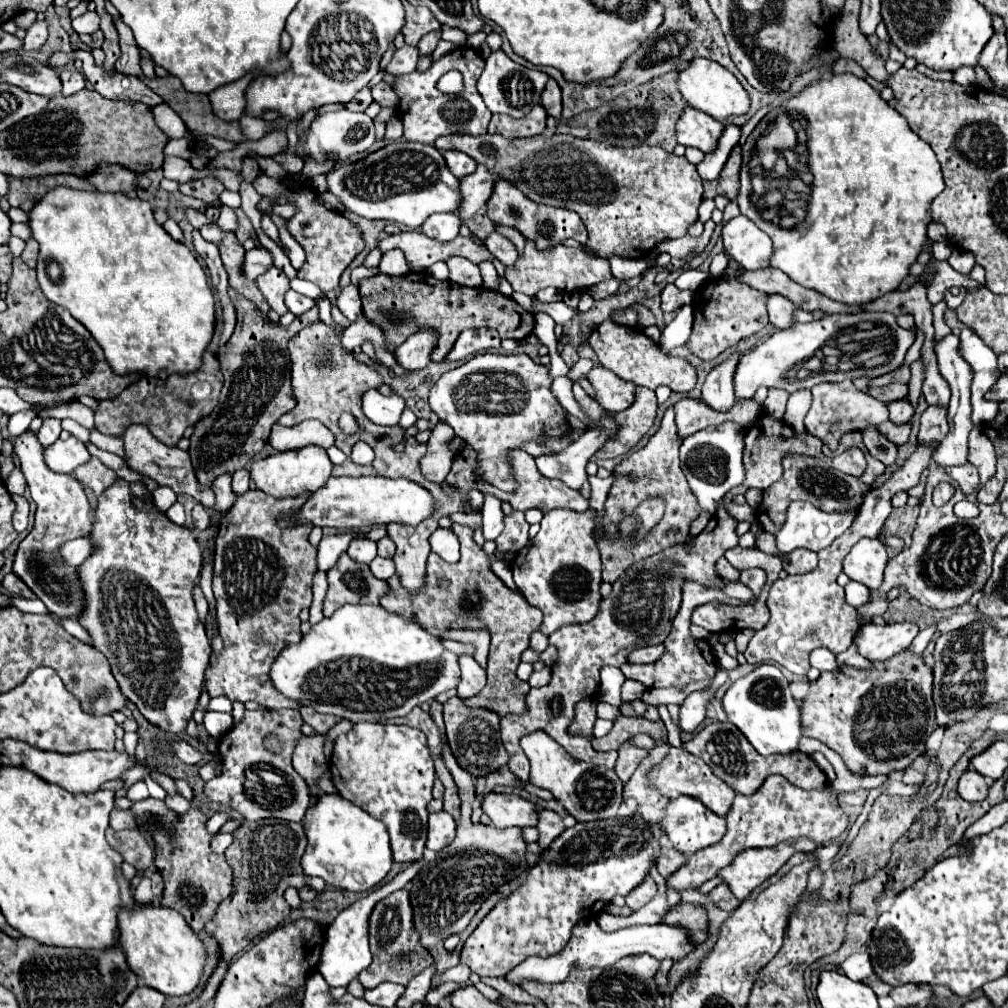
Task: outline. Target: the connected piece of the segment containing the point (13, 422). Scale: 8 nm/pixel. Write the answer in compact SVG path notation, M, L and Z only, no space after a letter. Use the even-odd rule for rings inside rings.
M33 410L17 412L10 416L8 430L11 436L16 436L18 432L24 432L29 429L30 423L37 416Z

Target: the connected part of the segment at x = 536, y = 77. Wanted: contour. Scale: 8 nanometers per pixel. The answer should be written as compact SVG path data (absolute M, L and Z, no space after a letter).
M502 49L492 51L486 59L486 67L478 79L478 93L492 113L506 113L510 117L524 117L536 103L540 103L542 89L548 81L548 75L540 69L528 69L514 63Z

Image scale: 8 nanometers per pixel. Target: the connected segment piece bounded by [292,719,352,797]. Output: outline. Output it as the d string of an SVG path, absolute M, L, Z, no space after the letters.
M342 719L338 721L338 725L334 725L328 733L314 733L314 735L302 735L298 739L298 745L294 747L292 753L292 765L294 769L306 779L306 783L310 785L310 793L312 797L316 797L320 791L314 785L314 781L326 771L326 757L322 753L322 745L326 739L336 739L342 733L348 733L352 729L352 723Z

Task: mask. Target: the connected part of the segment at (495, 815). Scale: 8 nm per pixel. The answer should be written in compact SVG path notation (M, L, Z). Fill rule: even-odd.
M484 793L480 807L498 829L536 825L536 805L514 793Z

